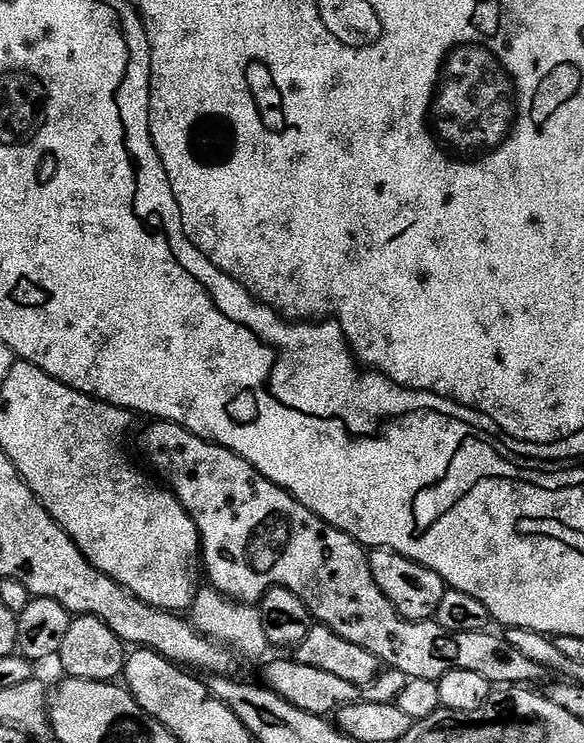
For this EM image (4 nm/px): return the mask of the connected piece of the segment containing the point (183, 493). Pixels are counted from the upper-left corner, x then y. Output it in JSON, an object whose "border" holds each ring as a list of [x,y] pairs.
{"border":[[[156,420],[149,424],[152,425],[140,436],[140,448],[148,455],[149,462],[160,471],[161,477],[159,476],[159,479],[175,494],[178,502],[188,511],[190,518],[196,524],[196,529],[200,531],[202,568],[206,573],[207,583],[211,587],[217,588],[223,596],[239,600],[241,604],[256,604],[272,588],[290,590],[308,607],[308,612],[317,625],[334,630],[334,634],[346,638],[346,642],[354,642],[354,646],[362,646],[362,650],[370,650],[370,654],[377,656],[388,668],[397,668],[399,672],[406,674],[409,678],[426,678],[437,681],[442,678],[442,674],[446,674],[450,670],[474,670],[474,674],[482,674],[482,678],[486,678],[494,686],[532,686],[535,685],[535,680],[546,676],[545,668],[538,666],[538,662],[530,662],[530,658],[526,658],[519,650],[514,650],[514,646],[510,646],[510,642],[503,635],[495,636],[495,631],[489,630],[478,634],[454,634],[443,628],[441,624],[436,623],[435,619],[407,620],[402,618],[396,613],[394,606],[386,598],[386,594],[382,594],[382,590],[378,590],[378,582],[374,582],[374,574],[370,574],[368,552],[357,540],[350,538],[342,530],[330,526],[322,518],[315,516],[309,508],[299,504],[289,492],[285,492],[283,488],[279,488],[274,482],[267,480],[257,468],[250,466],[250,462],[246,462],[238,454],[226,450],[222,445],[211,444],[209,440],[195,436],[181,424],[170,424],[166,420]]]}

